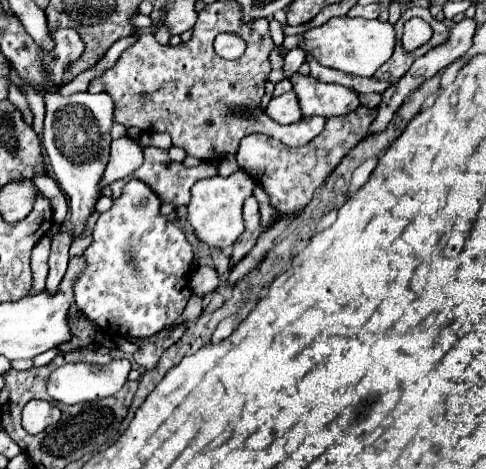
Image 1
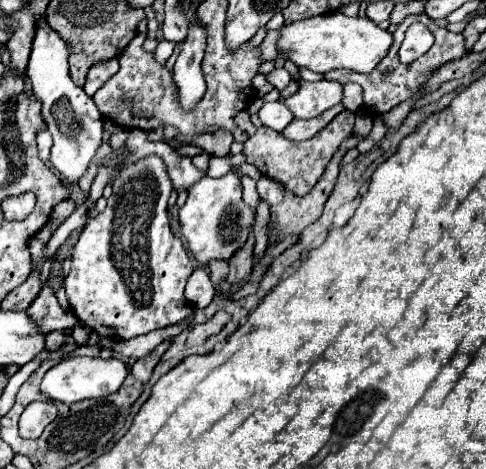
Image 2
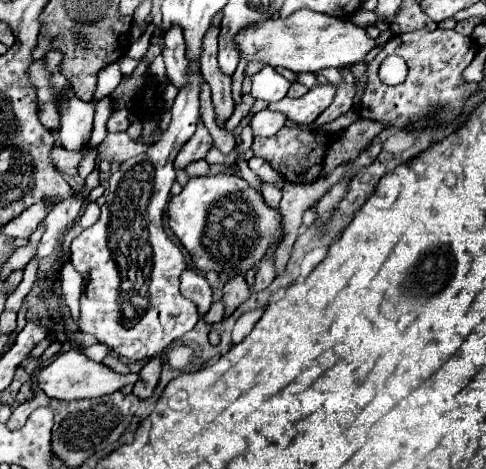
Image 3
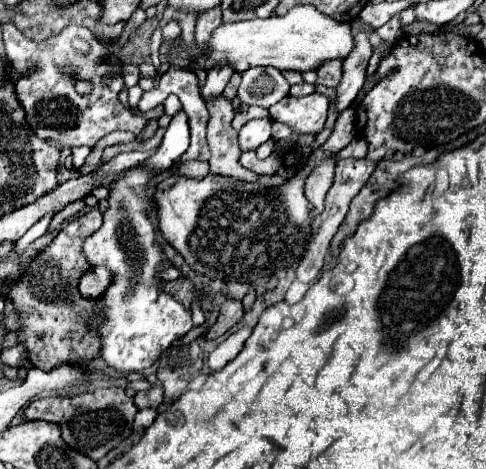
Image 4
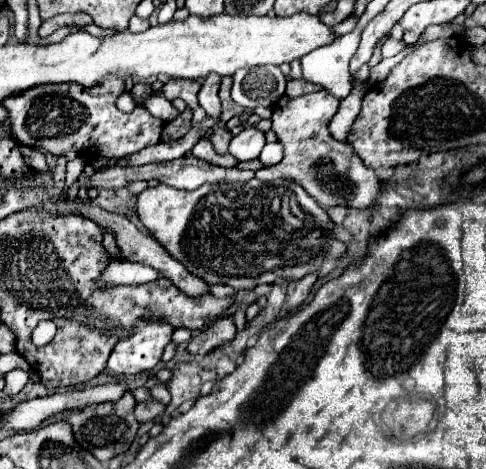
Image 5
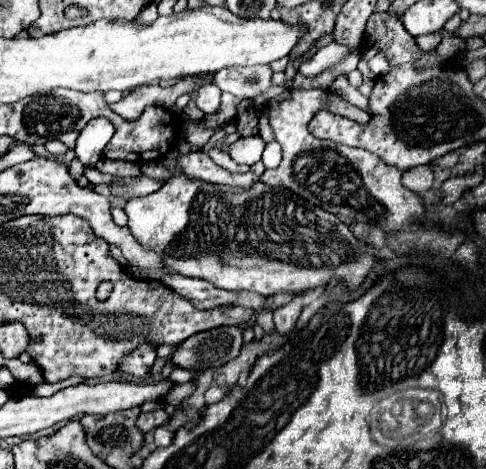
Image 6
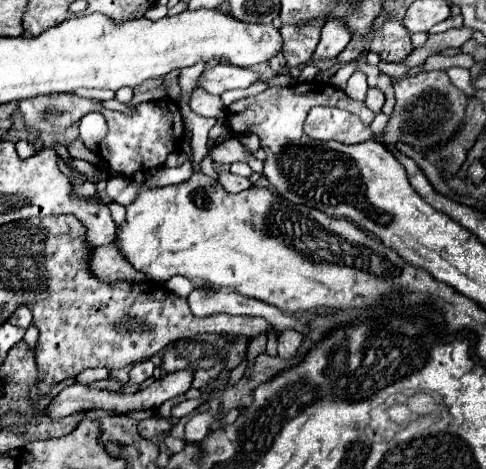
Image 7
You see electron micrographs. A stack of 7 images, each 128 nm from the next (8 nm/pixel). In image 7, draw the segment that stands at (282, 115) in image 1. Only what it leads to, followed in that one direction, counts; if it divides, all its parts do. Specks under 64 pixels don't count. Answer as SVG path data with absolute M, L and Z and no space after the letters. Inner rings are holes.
M228 138L220 144L216 144L214 148L210 148L210 158L216 164L234 164L234 162L248 162L250 168L258 174L262 174L262 162L256 160L252 154L248 154L244 150L244 146L240 144L238 138Z

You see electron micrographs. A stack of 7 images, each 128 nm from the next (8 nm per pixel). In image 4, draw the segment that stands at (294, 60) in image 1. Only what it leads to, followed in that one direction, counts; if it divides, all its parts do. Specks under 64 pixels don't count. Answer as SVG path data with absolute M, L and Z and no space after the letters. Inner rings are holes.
M248 68L242 72L242 82L238 88L240 102L248 106L270 108L288 96L290 84L276 68Z

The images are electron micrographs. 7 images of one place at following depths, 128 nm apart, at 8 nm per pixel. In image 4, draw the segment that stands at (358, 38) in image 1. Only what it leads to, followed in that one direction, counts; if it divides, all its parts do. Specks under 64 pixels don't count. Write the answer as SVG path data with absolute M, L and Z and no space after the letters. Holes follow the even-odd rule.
M296 6L284 16L272 14L270 18L252 18L252 20L242 20L242 22L228 22L220 24L208 44L200 46L194 42L190 48L184 44L182 36L166 42L168 52L166 58L172 66L192 70L196 64L202 70L212 70L222 64L232 64L234 72L244 72L252 66L274 66L278 70L316 70L318 64L324 60L334 60L334 58L346 58L348 52L352 50L354 36L350 32L348 22L336 22L330 16L324 16L312 6Z

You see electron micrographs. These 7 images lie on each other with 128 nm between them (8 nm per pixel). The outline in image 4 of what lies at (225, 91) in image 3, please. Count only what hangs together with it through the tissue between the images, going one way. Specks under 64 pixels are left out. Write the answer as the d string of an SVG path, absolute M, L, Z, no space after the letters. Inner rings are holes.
M220 6L210 8L210 10L204 10L204 12L198 12L198 16L196 16L196 42L198 44L206 44L208 42L208 36L212 34L212 30L220 22L222 22ZM220 96L220 100L216 100L216 104L212 104L210 108L210 122L208 122L208 146L212 152L210 172L236 178L236 180L258 180L262 184L282 184L286 178L274 174L270 176L270 180L266 180L264 176L258 176L238 164L240 148L236 140L238 134L232 128L232 118L234 118L232 102Z

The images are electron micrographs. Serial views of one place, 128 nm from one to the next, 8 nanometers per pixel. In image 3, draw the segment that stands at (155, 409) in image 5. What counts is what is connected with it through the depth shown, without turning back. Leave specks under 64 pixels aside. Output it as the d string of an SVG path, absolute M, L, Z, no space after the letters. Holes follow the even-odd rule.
M156 356L156 358L148 360L148 364L142 368L140 380L134 384L134 396L140 400L150 398L158 384L158 378L160 378L160 358Z

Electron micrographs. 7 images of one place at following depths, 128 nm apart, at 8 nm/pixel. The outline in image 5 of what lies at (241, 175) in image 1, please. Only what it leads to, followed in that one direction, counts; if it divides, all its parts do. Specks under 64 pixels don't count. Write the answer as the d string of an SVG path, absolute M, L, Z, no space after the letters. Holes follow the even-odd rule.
M252 178L244 184L204 184L192 192L158 184L156 188L146 188L138 194L136 214L146 230L172 258L184 264L188 272L208 284L228 284L234 290L252 290L258 284L276 284L278 280L300 280L306 274L320 270L328 248L332 248L334 258L340 258L346 252L346 244L334 238L336 224L330 220L328 212L312 200L304 188L290 180L260 182Z

